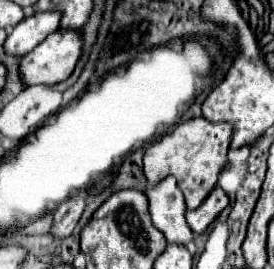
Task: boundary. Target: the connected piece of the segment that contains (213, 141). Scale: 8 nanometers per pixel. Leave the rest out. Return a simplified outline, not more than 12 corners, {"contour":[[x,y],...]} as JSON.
{"contour":[[188,120],[144,154],[194,210],[228,164],[232,124]]}

